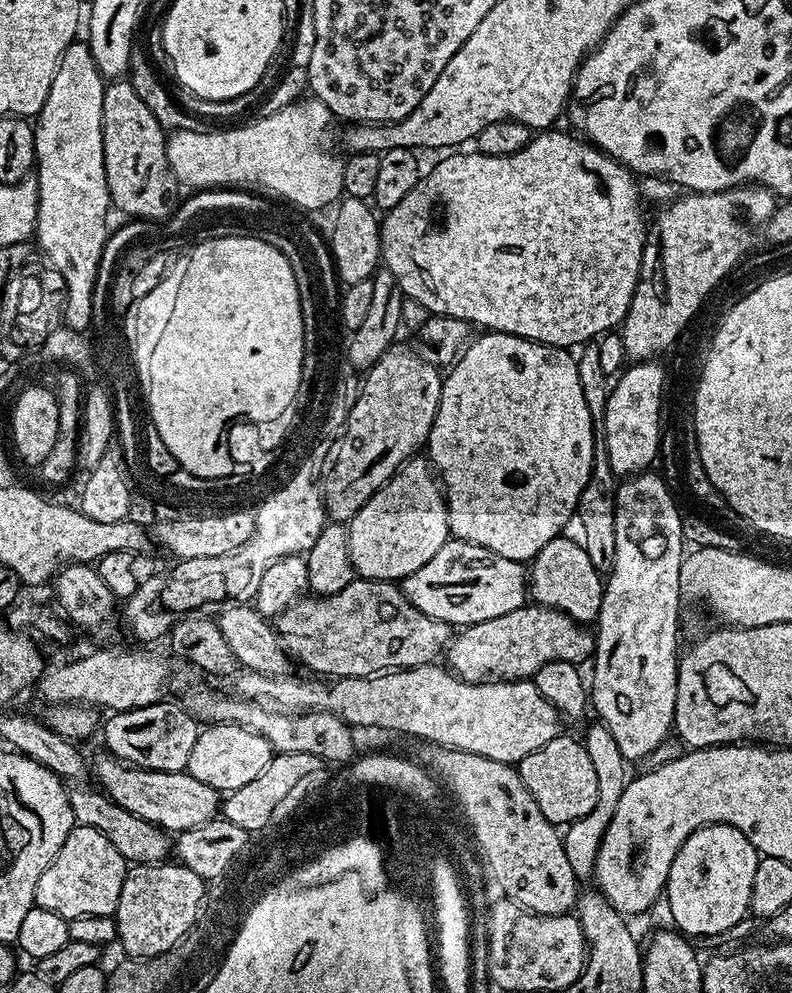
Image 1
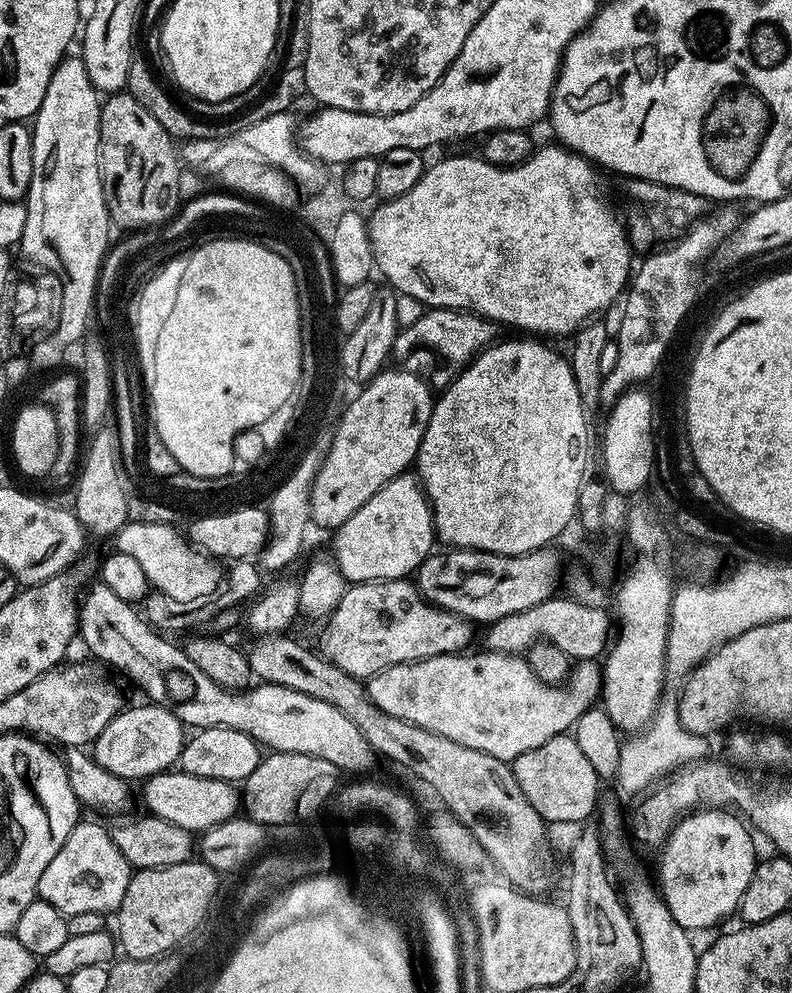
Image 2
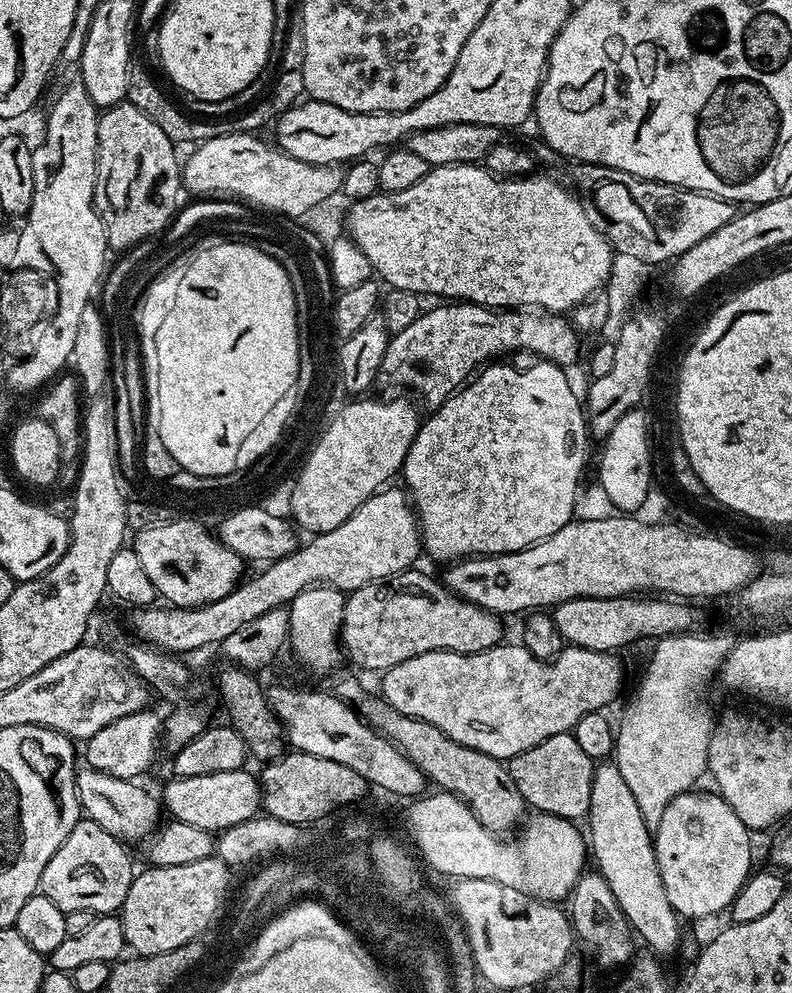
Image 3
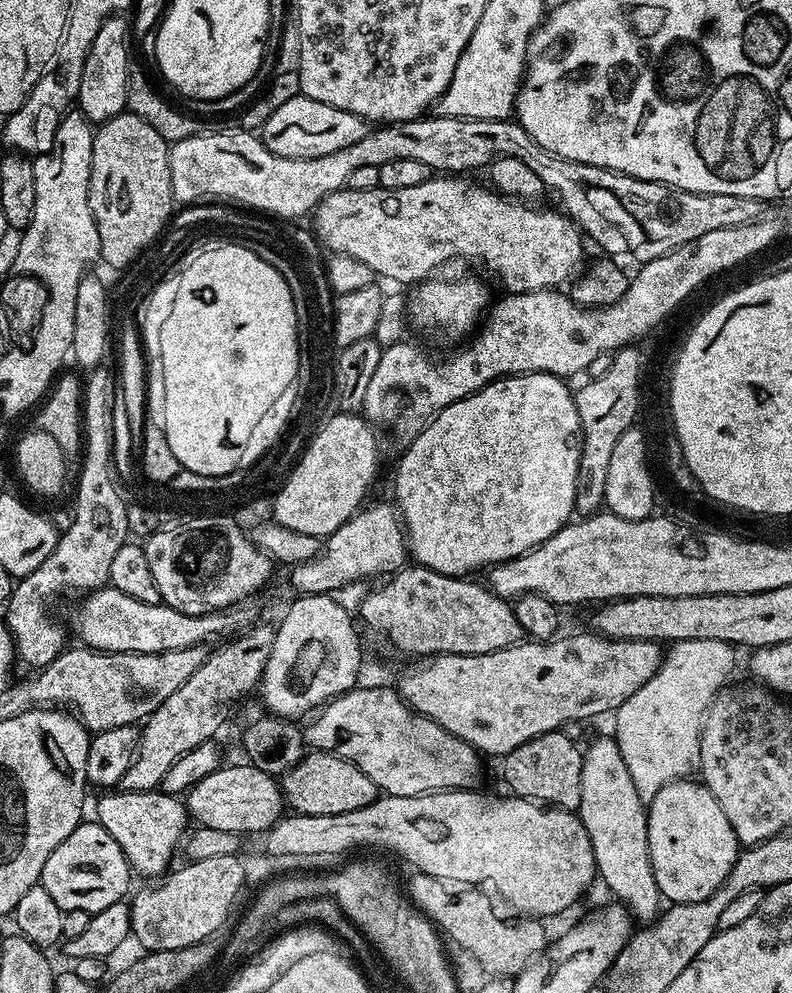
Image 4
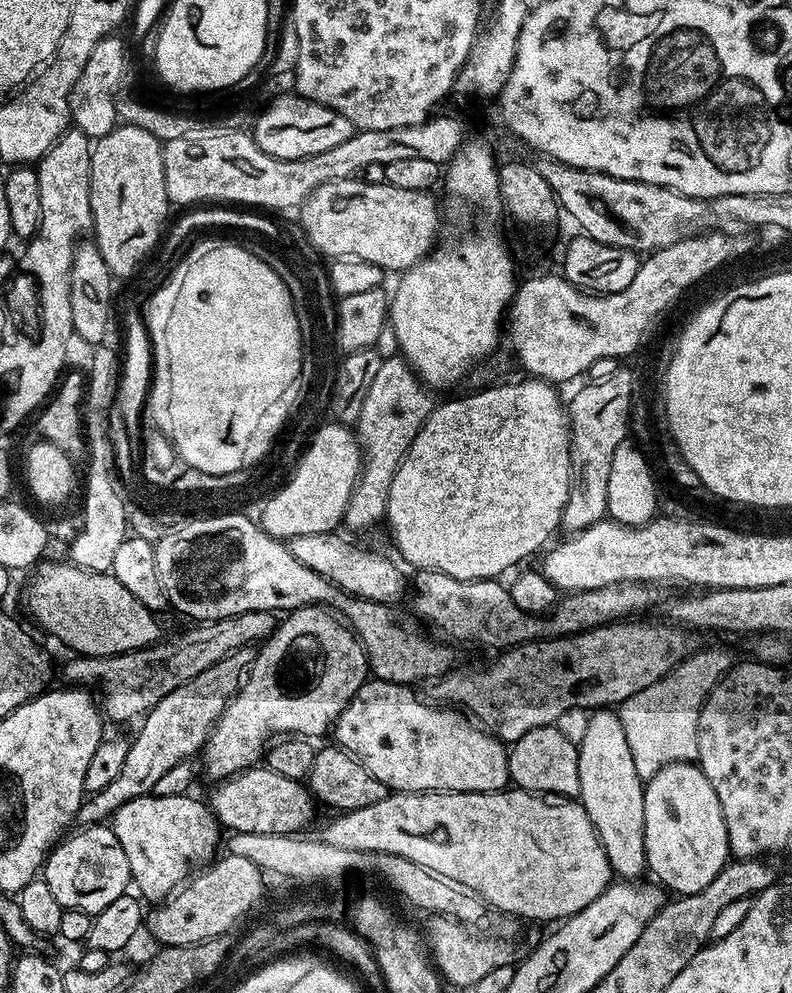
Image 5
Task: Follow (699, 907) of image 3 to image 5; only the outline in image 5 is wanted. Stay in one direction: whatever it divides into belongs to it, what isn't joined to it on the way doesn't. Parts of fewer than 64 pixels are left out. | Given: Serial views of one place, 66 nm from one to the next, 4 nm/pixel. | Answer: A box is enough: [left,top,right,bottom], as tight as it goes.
[644,763,730,897]

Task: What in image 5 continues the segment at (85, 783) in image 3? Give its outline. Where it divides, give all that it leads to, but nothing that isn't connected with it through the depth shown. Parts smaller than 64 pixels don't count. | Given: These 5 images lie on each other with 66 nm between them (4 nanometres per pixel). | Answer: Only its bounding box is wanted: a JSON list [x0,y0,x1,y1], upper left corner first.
[110,794,222,902]

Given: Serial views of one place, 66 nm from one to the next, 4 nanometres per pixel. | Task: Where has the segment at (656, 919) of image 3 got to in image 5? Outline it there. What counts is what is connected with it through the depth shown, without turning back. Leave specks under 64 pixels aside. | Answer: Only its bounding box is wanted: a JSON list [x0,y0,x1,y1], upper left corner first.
[578,710,646,882]

